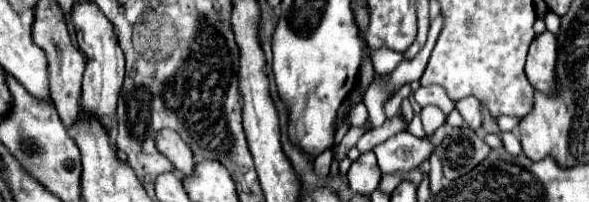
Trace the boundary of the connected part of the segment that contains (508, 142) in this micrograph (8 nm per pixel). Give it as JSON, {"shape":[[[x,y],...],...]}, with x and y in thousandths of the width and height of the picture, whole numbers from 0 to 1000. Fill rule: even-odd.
{"shape":[[[851,658],[851,698],[854,698],[854,738],[868,767],[881,767],[885,757],[885,708],[871,658]]]}

